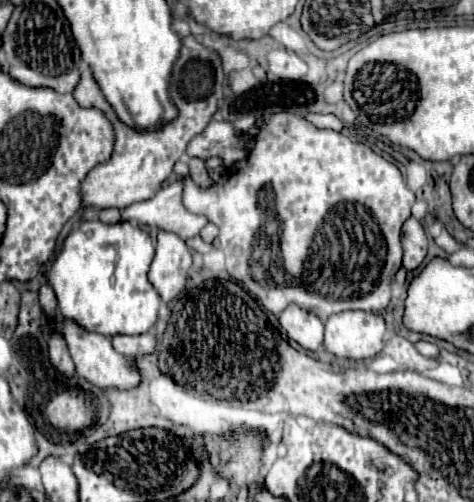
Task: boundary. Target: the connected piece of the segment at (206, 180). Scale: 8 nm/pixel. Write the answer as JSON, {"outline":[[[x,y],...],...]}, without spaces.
{"outline":[[[190,158],[188,166],[190,166],[190,176],[192,176],[192,180],[194,180],[200,188],[208,188],[208,186],[212,184],[212,180],[210,180],[210,176],[208,176],[208,172],[206,172],[206,166],[204,166],[204,160],[202,160],[202,158]]]}

